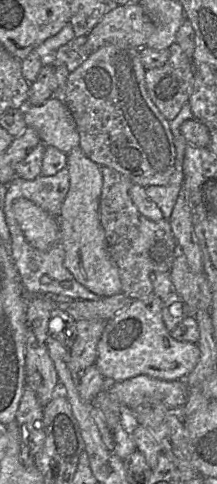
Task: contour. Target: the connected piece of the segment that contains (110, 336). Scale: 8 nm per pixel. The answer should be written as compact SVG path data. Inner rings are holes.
M153 291L147 298L133 300L128 308L106 320L94 363L105 378L105 388L139 375L165 381L185 380L193 371L200 358L198 343L180 342L171 336L163 322L163 304Z

